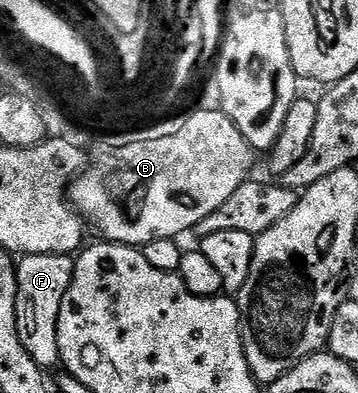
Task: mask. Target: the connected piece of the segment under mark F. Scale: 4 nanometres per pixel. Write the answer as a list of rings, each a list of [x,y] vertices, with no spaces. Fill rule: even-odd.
[[[29,253],[16,261],[18,339],[22,339],[22,347],[30,351],[34,363],[38,363],[45,371],[51,371],[60,365],[58,315],[62,311],[62,299],[72,282],[75,266],[75,260],[67,253],[50,255]]]

